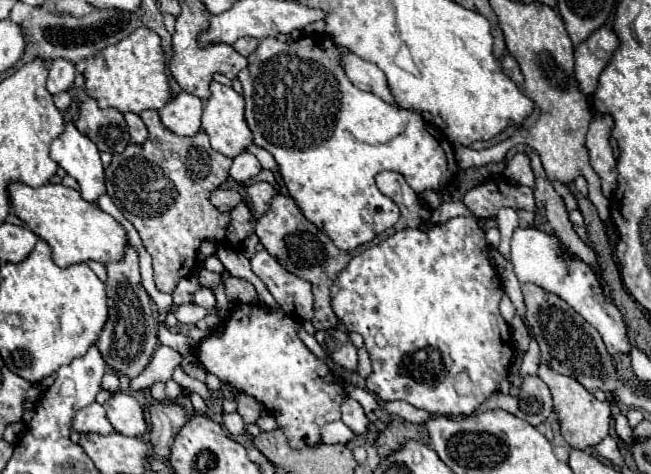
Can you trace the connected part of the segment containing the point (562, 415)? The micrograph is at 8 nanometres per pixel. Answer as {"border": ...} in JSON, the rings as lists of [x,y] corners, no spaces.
{"border":[[[548,367],[548,377],[542,377],[548,387],[550,393],[554,397],[554,411],[558,415],[558,421],[564,425],[562,427],[562,437],[576,449],[584,449],[588,445],[596,445],[600,443],[606,435],[608,435],[608,427],[610,427],[610,403],[608,401],[598,401],[592,393],[588,393],[574,377],[568,375],[558,375],[556,371],[552,371]]]}

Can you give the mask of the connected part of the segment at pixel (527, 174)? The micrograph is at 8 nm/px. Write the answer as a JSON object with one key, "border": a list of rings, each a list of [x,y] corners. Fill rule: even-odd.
{"border":[[[526,151],[516,153],[514,159],[510,161],[510,165],[506,167],[504,175],[514,181],[516,185],[534,185],[534,173],[530,167],[530,157]]]}

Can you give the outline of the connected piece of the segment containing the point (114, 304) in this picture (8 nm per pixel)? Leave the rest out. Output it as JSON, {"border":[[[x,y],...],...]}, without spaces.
{"border":[[[128,245],[126,257],[118,263],[108,263],[106,269],[108,269],[108,281],[106,281],[108,321],[102,329],[96,347],[114,375],[126,375],[128,379],[134,379],[144,371],[158,345],[158,337],[156,337],[158,323],[154,317],[154,305],[146,289],[142,287],[140,271],[138,271],[138,255],[134,247]]]}

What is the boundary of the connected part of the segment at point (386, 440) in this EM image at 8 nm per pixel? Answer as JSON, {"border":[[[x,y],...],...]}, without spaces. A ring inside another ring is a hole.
{"border":[[[398,419],[398,421],[392,421],[376,439],[376,449],[378,453],[382,453],[382,457],[388,457],[392,453],[396,453],[408,439],[414,439],[414,441],[422,441],[428,445],[428,433],[426,433],[426,427],[424,425],[414,425],[414,423],[408,423],[404,419]]]}

